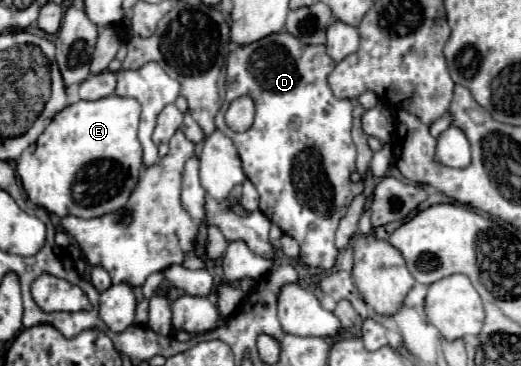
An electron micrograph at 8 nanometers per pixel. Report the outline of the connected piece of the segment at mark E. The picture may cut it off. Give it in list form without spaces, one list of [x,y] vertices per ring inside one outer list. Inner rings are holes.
[[[109,95],[97,101],[77,101],[59,111],[47,125],[47,129],[39,135],[39,139],[31,147],[27,147],[17,161],[17,175],[21,177],[27,197],[35,205],[45,207],[57,217],[75,215],[83,219],[93,219],[123,207],[127,203],[127,197],[135,189],[143,167],[143,153],[137,139],[139,115],[141,105],[135,99],[117,95]]]

